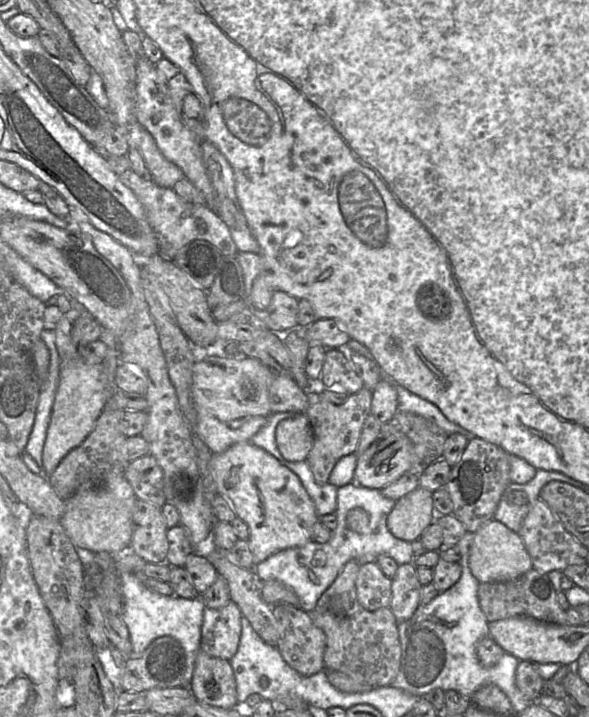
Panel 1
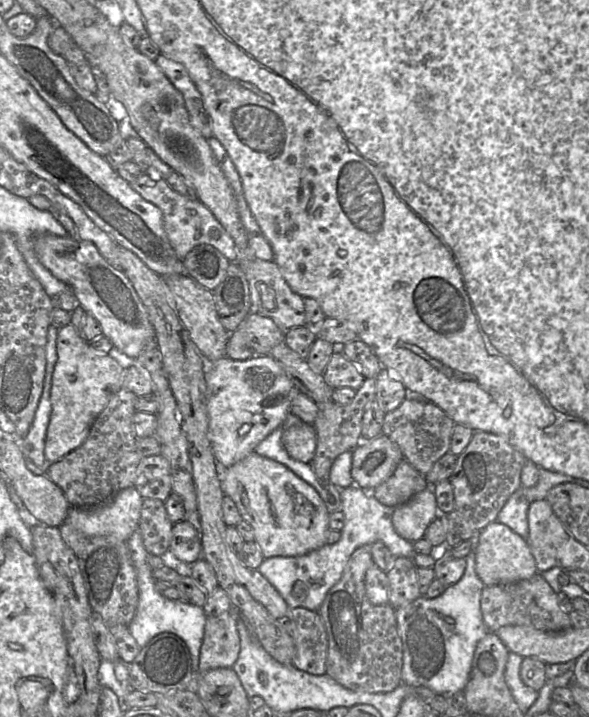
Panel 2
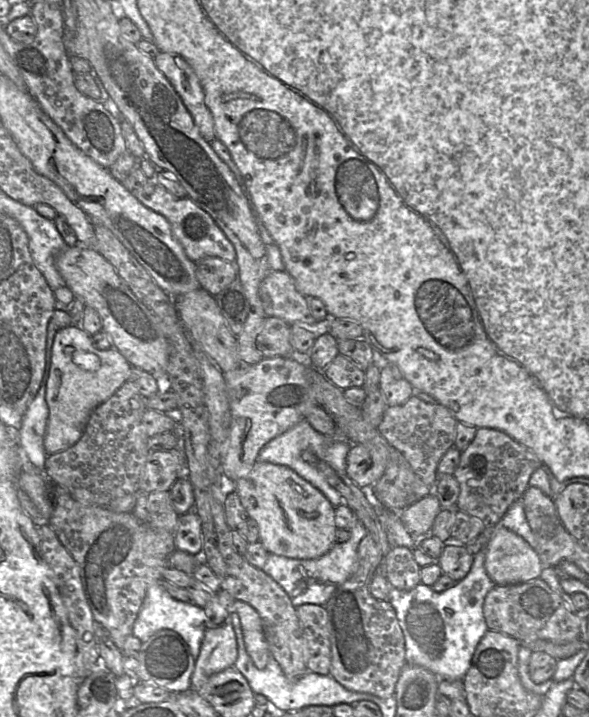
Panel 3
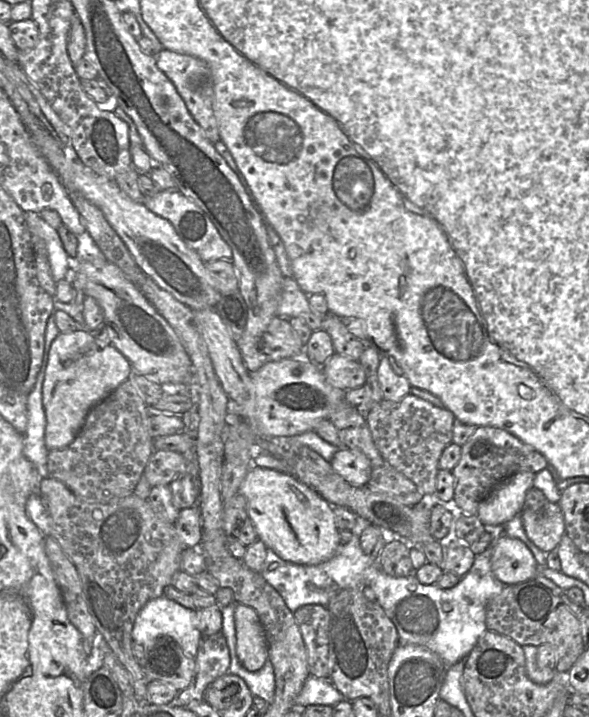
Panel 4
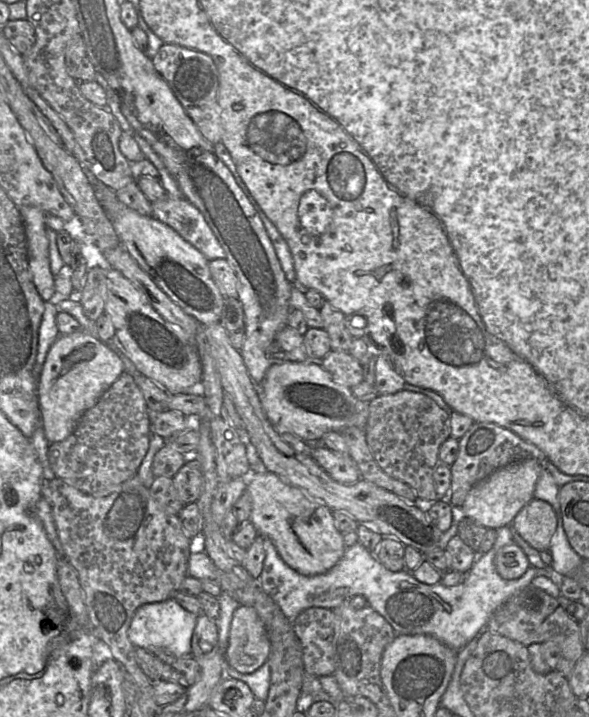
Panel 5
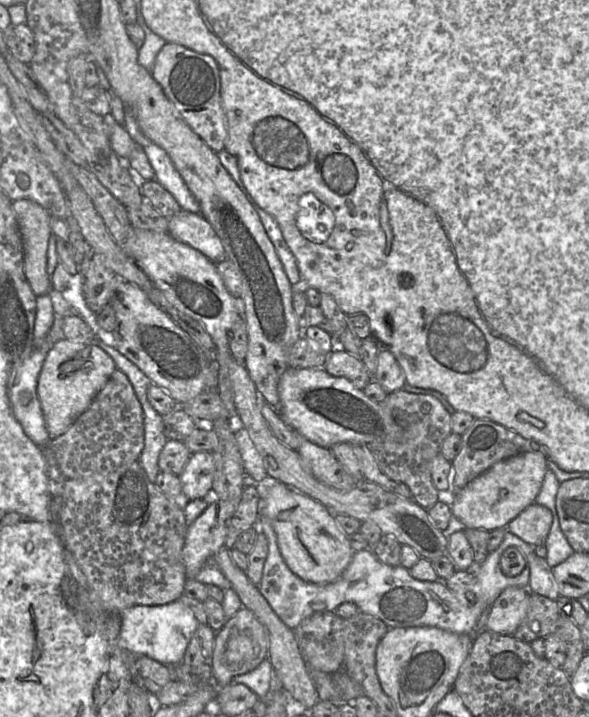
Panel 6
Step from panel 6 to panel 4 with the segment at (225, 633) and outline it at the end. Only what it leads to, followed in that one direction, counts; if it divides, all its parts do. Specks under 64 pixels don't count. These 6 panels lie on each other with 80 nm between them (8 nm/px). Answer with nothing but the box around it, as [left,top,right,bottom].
[234,604,269,672]

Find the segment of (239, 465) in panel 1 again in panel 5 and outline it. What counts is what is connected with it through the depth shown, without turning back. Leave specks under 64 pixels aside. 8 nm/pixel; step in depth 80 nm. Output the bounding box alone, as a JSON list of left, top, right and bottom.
[246,470,346,576]

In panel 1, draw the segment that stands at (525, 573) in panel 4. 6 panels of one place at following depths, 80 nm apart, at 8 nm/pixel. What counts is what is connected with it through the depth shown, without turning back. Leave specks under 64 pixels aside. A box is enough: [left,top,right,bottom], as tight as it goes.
[469,519,533,582]

